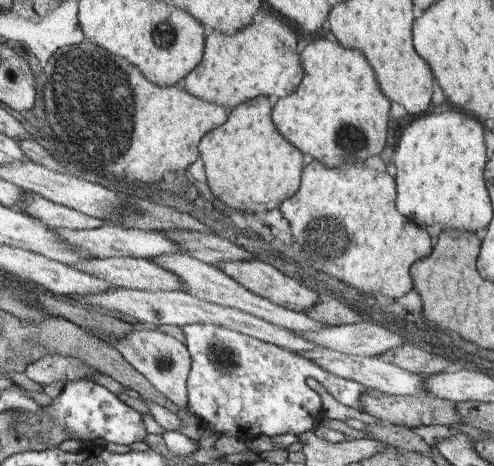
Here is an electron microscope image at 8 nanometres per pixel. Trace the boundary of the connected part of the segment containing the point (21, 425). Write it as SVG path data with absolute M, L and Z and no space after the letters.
M90 379L70 381L61 393L51 400L51 406L42 407L39 413L32 411L12 410L9 412L9 429L18 435L40 438L50 448L57 447L68 439L98 440L104 438L114 444L134 444L144 441L146 428L142 415L126 406L118 396L108 392Z

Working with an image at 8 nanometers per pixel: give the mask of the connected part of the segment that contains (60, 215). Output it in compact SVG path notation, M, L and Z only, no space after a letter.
M24 193L17 202L16 210L29 214L40 220L51 229L94 230L102 227L106 222L96 217L85 215L77 210L57 205L34 193Z

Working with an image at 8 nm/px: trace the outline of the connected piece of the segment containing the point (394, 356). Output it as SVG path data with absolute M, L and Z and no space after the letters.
M412 345L391 348L382 354L380 358L391 365L397 364L405 371L418 372L426 376L444 371L451 363L444 360L444 358L440 358L440 356L432 356L429 352L414 348Z

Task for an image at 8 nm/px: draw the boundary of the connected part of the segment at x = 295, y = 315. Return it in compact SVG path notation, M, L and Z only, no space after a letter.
M170 253L152 257L150 259L155 262L161 269L172 272L174 276L179 278L181 288L185 293L201 298L202 300L216 303L223 307L232 307L246 314L261 318L267 323L278 325L279 327L288 329L289 331L300 333L306 331L317 331L328 327L312 320L306 313L302 311L293 311L275 304L269 300L250 292L245 286L238 284L232 277L229 277L224 271L221 271L216 266L210 266L201 260L195 259L186 253Z

